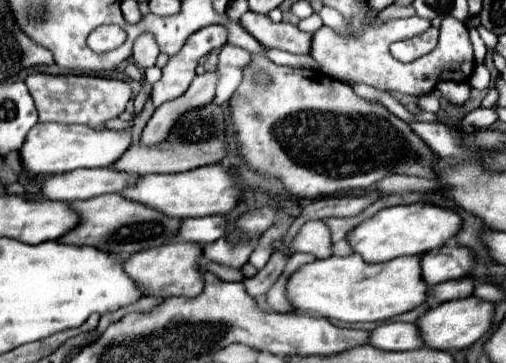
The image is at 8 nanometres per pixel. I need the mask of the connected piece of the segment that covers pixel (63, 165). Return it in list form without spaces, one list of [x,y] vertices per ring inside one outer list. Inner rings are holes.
[[[36,123],[20,149],[22,163],[34,175],[68,173],[82,167],[112,167],[132,145],[132,127],[124,129],[90,129],[84,125]]]

